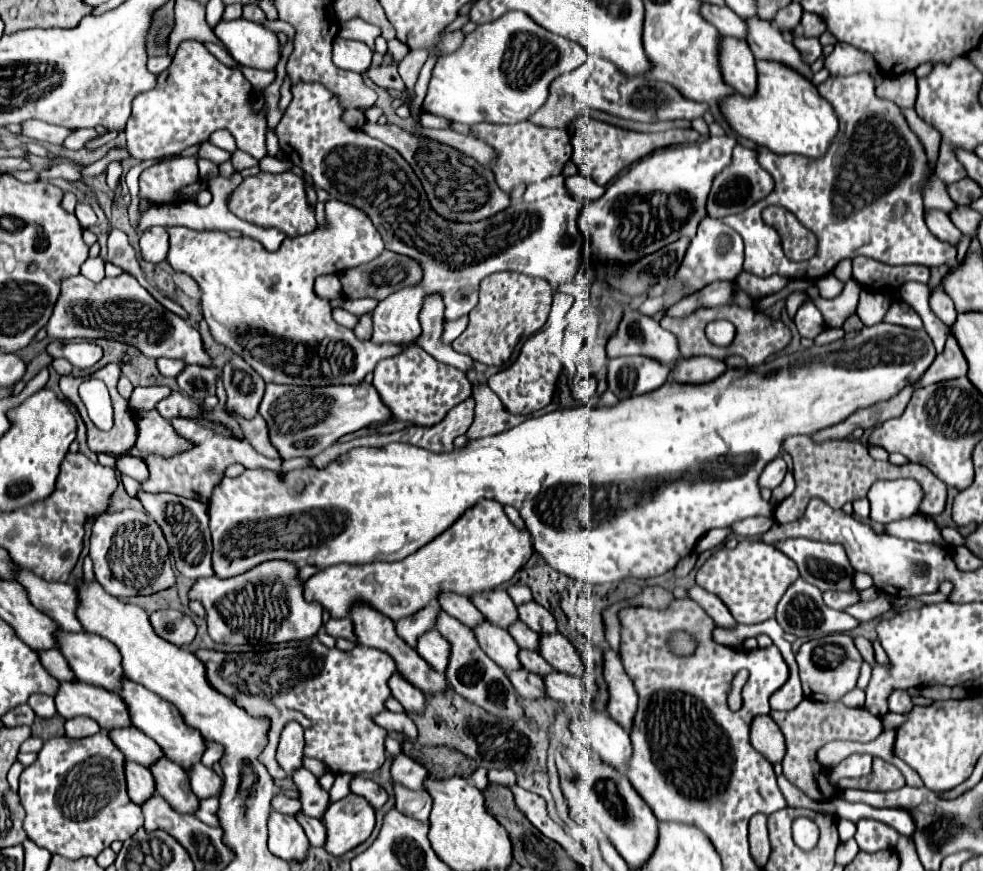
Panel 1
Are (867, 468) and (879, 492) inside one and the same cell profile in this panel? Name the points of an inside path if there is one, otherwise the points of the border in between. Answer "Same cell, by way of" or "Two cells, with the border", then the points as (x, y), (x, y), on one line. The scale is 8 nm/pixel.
Two cells, with the border (867, 497), (869, 488), (879, 480), (912, 478), (923, 487), (924, 498), (920, 507), (920, 513)

